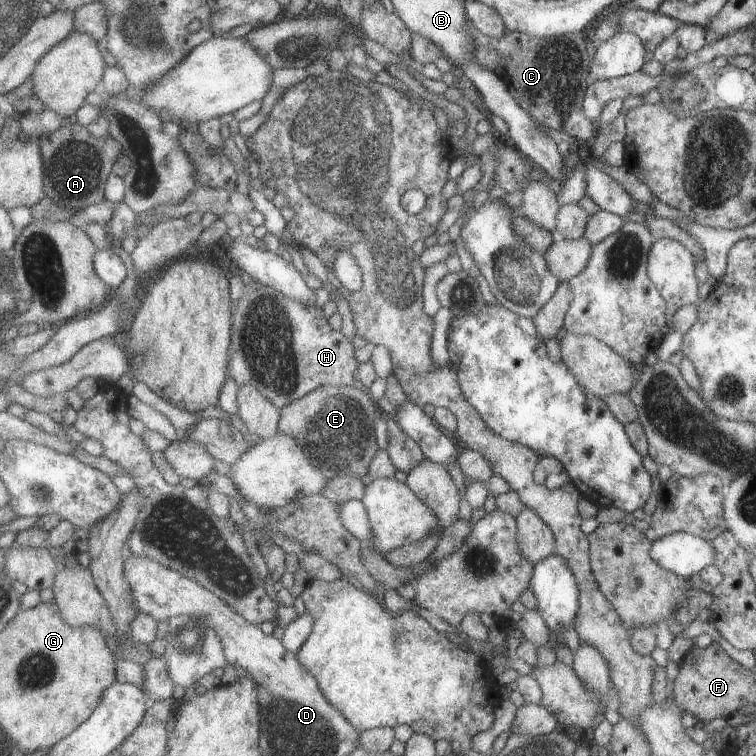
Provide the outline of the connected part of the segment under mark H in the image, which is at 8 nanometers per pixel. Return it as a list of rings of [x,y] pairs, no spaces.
[[[243,274],[245,294],[234,304],[235,324],[233,324],[229,375],[239,388],[249,386],[250,382],[269,397],[281,409],[293,404],[312,390],[323,385],[345,386],[356,383],[354,374],[358,362],[354,358],[354,349],[351,341],[341,332],[331,330],[329,318],[317,306],[309,306],[307,302],[295,302],[295,298],[282,295],[281,292],[255,280],[251,275]]]

